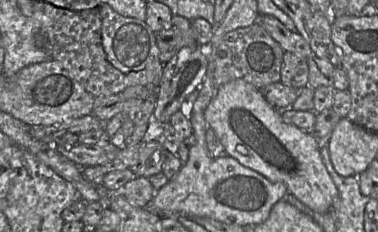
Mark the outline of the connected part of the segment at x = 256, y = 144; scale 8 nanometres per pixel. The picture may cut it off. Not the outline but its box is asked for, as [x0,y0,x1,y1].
[205,79,338,212]

